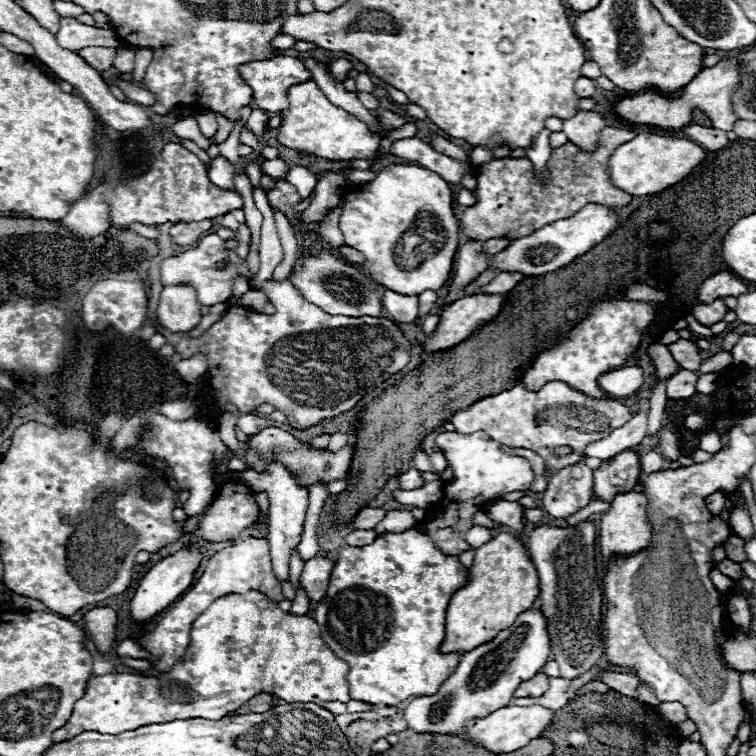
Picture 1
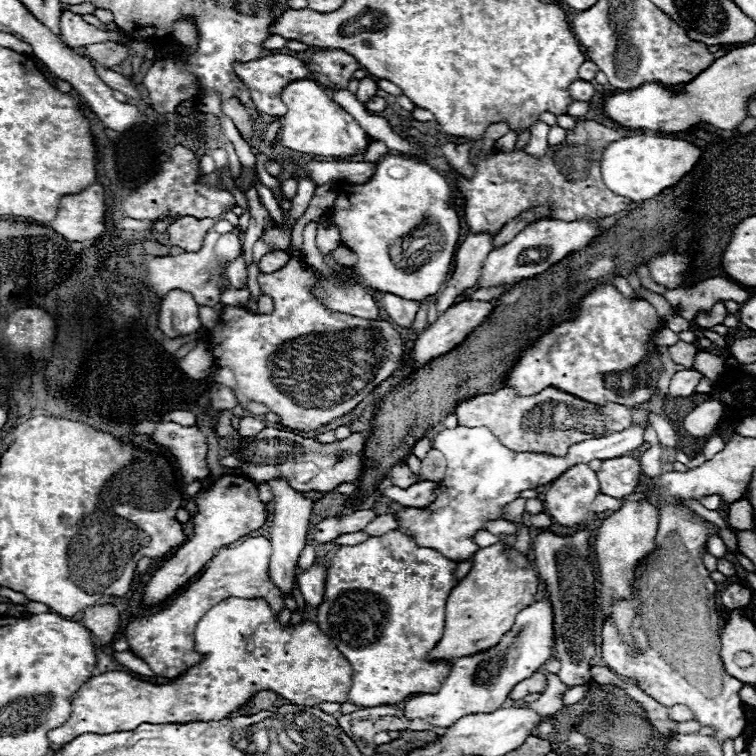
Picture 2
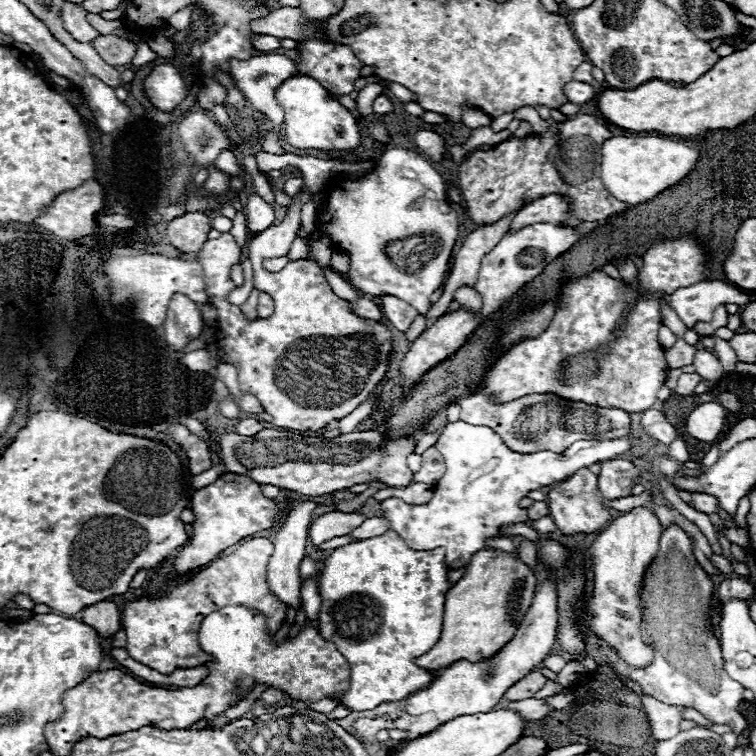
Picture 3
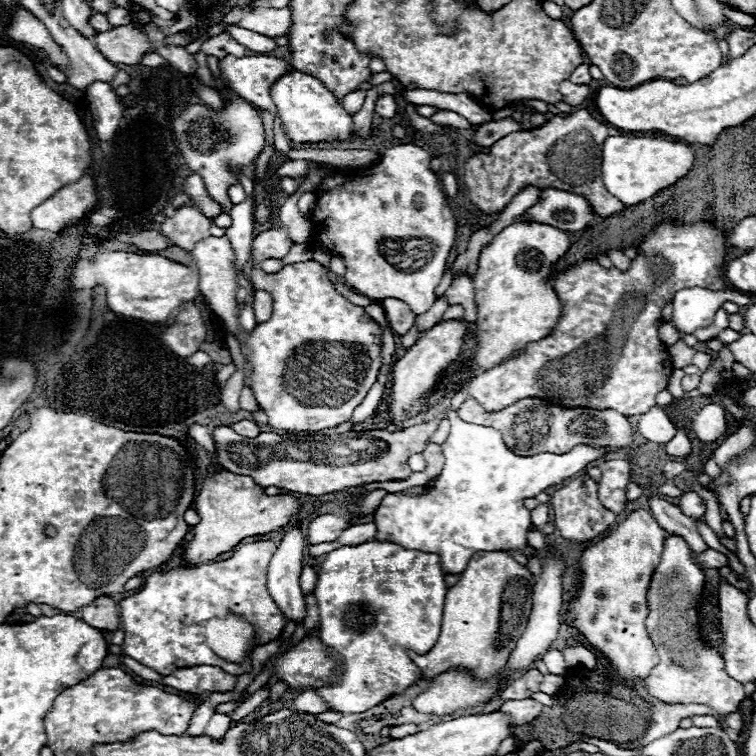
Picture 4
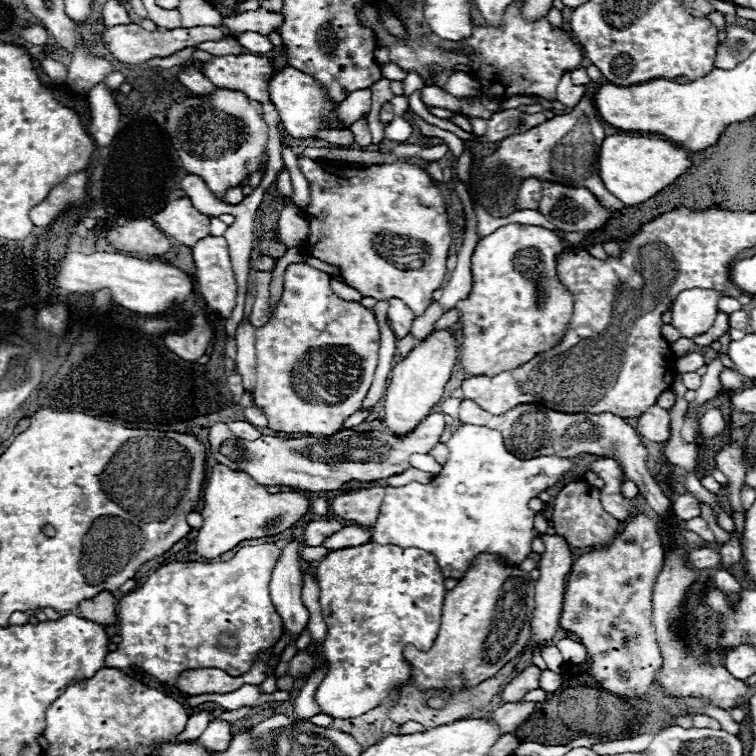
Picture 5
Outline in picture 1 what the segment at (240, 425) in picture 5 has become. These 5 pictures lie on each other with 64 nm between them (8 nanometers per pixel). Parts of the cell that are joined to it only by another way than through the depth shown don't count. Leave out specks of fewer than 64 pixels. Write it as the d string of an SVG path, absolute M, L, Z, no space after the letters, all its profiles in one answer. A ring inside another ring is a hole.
M242 414L242 416L238 418L238 428L240 428L244 434L248 434L248 436L258 434L258 432L264 430L266 426L268 426L266 418L262 418L262 416L258 416L258 414Z

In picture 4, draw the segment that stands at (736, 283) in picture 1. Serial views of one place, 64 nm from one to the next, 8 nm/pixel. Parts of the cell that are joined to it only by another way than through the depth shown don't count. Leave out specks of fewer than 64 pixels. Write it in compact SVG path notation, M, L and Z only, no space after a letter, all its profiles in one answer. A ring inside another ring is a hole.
M700 286L682 288L672 298L672 310L674 310L672 320L680 330L692 334L696 328L712 324L716 310L722 308L722 304L728 300L738 306L750 304L750 298L734 288L728 290L710 290Z

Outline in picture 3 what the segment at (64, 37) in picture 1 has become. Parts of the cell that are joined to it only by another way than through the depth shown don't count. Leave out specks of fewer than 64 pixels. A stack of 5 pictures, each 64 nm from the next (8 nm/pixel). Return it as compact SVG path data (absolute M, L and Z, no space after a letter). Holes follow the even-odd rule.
M64 2L62 6L62 24L66 28L66 32L80 42L92 42L96 40L96 36L102 36L98 30L94 30L88 20L86 20L86 12L80 8L80 4L72 4L72 2Z

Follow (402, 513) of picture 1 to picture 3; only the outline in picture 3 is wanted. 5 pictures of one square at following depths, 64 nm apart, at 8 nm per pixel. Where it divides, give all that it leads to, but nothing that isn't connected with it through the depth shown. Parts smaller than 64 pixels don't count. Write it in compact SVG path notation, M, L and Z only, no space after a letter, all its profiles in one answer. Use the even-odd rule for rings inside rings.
M368 518L362 526L358 526L352 532L352 536L358 538L358 540L366 540L366 538L372 538L372 536L382 536L386 530L388 530L388 520L384 520L384 518Z

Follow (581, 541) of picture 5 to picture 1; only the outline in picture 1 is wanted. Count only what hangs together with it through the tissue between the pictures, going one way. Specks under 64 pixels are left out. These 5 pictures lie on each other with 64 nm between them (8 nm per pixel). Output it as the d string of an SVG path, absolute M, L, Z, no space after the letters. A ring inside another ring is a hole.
M572 464L548 478L548 488L542 494L542 508L556 516L566 518L582 510L592 494L592 470L586 464Z

